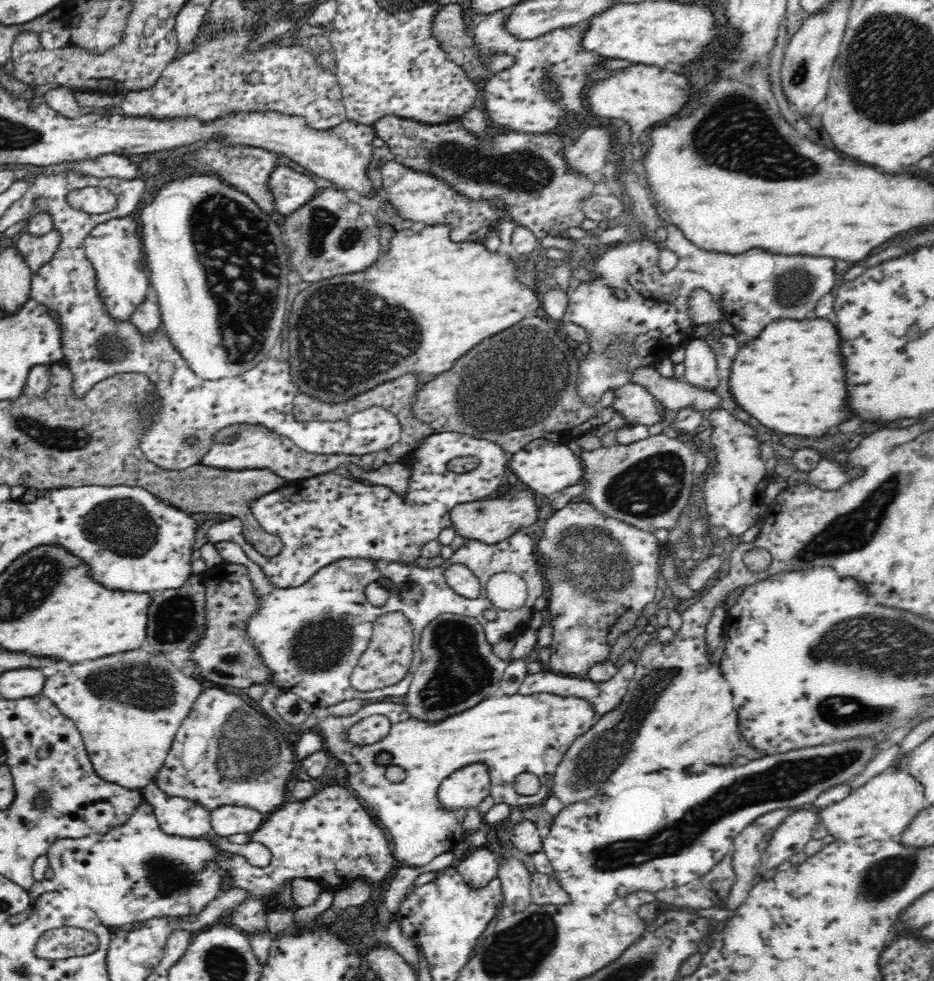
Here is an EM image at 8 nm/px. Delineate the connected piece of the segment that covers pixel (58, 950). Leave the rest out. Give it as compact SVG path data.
M64 926L48 930L40 936L35 946L35 956L40 960L60 960L86 956L98 950L98 937L89 930Z

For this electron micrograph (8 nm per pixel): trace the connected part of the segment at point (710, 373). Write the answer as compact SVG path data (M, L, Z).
M696 336L685 346L683 380L700 389L713 390L718 386L718 358L708 340Z

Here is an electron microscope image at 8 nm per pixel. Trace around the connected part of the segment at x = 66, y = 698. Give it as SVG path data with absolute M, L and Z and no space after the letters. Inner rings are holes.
M143 647L134 651L100 657L98 660L85 660L72 664L72 666L62 666L54 676L46 676L42 693L50 698L64 715L74 721L85 742L86 750L90 755L90 760L92 760L92 766L96 769L98 776L101 776L104 780L114 781L116 784L121 784L124 787L142 790L146 786L146 783L154 778L162 768L164 761L169 755L174 738L177 736L178 729L182 726L182 722L188 718L190 710L192 710L194 704L196 704L196 700L198 700L198 696L201 696L204 690L199 677L185 676L174 664L166 659L164 653L154 653L149 648Z

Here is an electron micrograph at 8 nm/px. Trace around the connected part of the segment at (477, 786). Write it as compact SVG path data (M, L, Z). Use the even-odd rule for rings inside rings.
M478 761L465 764L462 768L451 772L450 776L440 784L438 797L444 803L444 807L468 808L488 798L490 790L492 782L490 782L488 763Z

